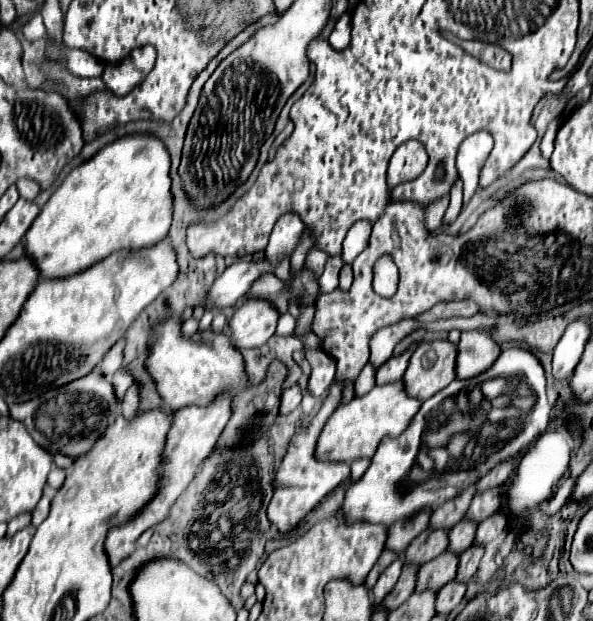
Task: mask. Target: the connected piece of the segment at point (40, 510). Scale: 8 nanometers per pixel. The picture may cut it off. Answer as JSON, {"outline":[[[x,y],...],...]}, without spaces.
{"outline":[[[45,488],[45,492],[43,492],[43,498],[39,500],[39,504],[35,506],[35,510],[33,510],[33,526],[39,526],[45,518],[47,518],[47,514],[49,514],[49,504],[51,504],[51,498],[53,498],[53,494],[55,494],[55,490],[53,488]]]}

